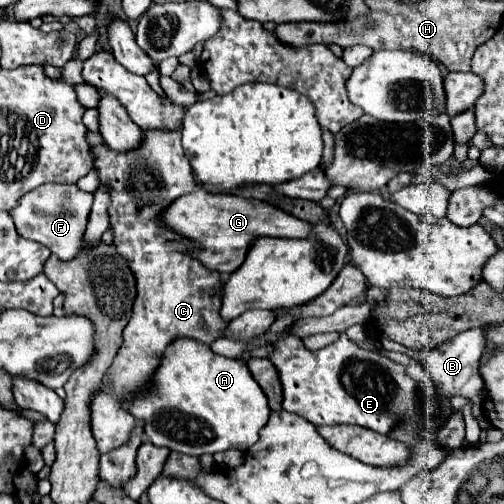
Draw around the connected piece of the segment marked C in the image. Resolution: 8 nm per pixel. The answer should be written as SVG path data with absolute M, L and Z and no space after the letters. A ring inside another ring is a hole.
M143 130L143 142L139 148L133 148L129 152L113 152L105 140L99 134L89 132L87 134L89 148L95 158L95 170L99 174L99 186L107 186L111 194L109 204L109 222L113 228L113 244L117 248L119 256L127 258L127 264L137 280L137 296L133 302L133 314L129 324L123 330L123 346L109 370L109 392L117 398L129 398L139 394L153 376L161 354L165 348L179 336L189 336L199 342L211 344L213 340L221 338L229 326L229 322L221 320L221 290L223 280L221 274L215 270L207 270L197 258L189 254L189 246L193 246L183 236L175 234L171 228L161 224L161 210L165 210L173 200L177 200L183 194L189 194L197 188L197 182L191 172L191 164L185 158L183 146L181 146L181 132L159 132L159 130ZM169 242L181 242L185 248L171 248Z

